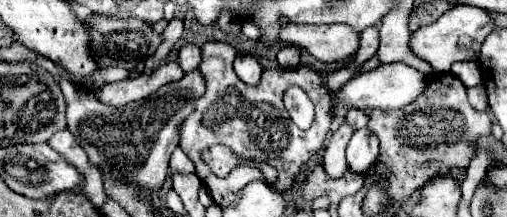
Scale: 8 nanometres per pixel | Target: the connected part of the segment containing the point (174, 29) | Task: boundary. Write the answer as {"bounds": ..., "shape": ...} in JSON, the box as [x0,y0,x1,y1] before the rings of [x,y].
{"bounds":[143,18,184,74],"shape":[[[174,18],[168,22],[168,25],[162,33],[162,43],[159,45],[156,53],[149,57],[145,62],[143,73],[150,74],[153,71],[155,62],[160,62],[165,59],[172,51],[176,41],[178,41],[184,32],[184,22],[180,18]]]}

